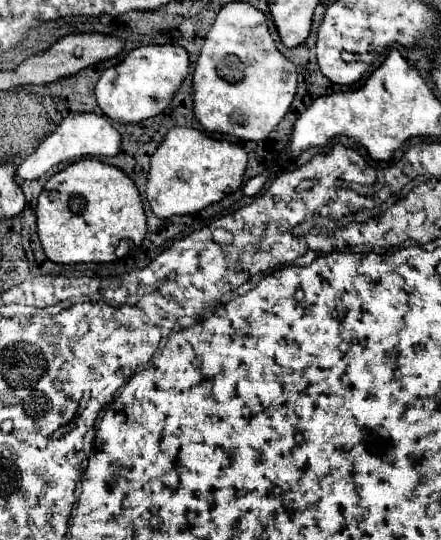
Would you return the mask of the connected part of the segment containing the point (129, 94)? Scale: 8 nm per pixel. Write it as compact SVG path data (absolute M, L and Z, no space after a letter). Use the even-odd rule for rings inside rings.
M150 44L132 50L120 64L102 72L96 82L96 102L104 116L122 124L138 124L158 116L172 102L176 90L188 76L190 62L182 46L176 44Z

